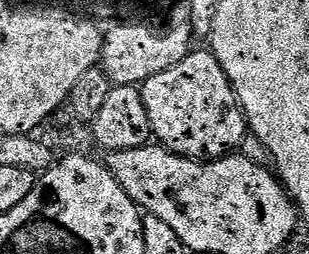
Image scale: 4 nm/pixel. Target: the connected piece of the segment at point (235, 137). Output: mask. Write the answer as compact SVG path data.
M209 49L191 50L175 67L145 79L140 90L153 138L166 150L185 159L223 158L238 149L248 134L246 117L234 96L234 86Z

